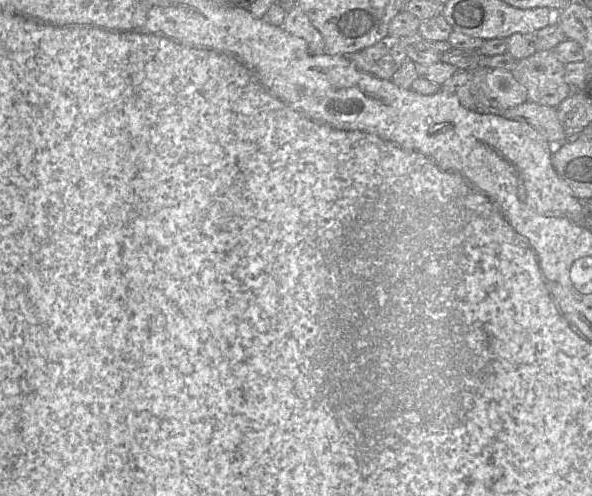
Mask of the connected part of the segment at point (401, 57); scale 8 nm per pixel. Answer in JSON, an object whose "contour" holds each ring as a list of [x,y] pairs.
{"contour":[[[389,35],[349,58],[358,70],[383,80],[391,80],[394,73],[408,60],[403,37]]]}

